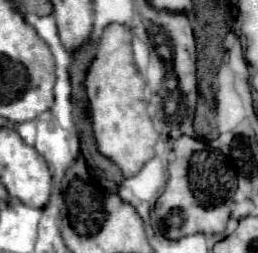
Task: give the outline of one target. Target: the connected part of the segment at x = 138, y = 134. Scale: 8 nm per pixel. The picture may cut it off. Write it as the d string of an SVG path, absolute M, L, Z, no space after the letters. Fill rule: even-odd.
M108 24L98 44L98 54L88 70L86 92L92 110L92 128L98 150L120 166L124 176L136 176L140 168L154 156L158 132L146 112L144 78L132 56L132 32L122 24Z

